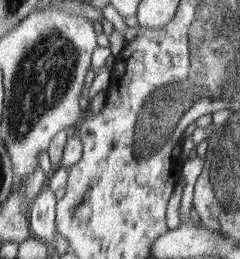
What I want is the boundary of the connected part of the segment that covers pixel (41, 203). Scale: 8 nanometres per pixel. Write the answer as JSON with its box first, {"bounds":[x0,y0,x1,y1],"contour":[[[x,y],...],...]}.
{"bounds":[28,183,56,241],"contour":[[[47,183],[39,195],[30,203],[28,224],[32,237],[53,241],[56,232],[55,192]]]}

